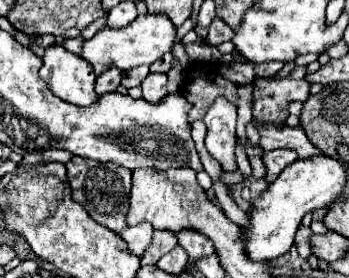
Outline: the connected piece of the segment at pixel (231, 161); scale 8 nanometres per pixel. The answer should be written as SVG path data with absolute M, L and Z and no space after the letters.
M216 99L216 103L208 109L204 123L208 127L206 133L206 149L208 153L222 165L226 173L238 169L234 149L236 149L236 107L232 103L224 103L224 99Z

